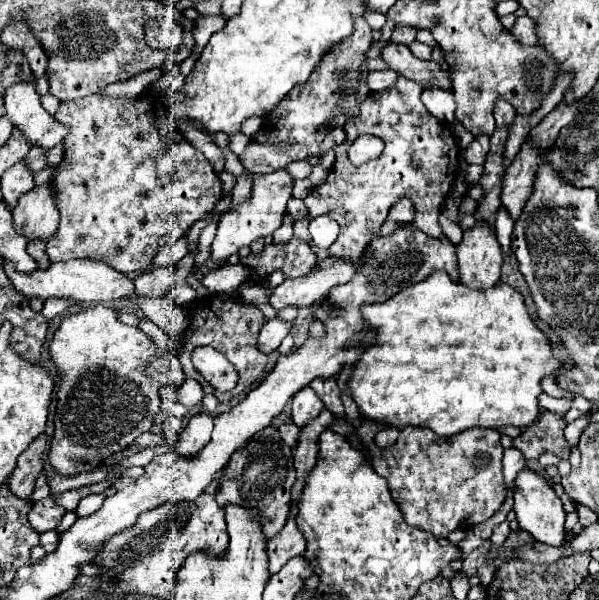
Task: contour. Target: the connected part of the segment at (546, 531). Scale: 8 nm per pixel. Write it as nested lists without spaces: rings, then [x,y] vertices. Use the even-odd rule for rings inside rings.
[[[523,467],[515,479],[513,499],[515,499],[513,509],[515,509],[521,529],[529,531],[539,543],[545,543],[545,545],[561,545],[563,543],[563,539],[565,539],[565,511],[563,511],[561,499],[555,495],[555,491],[547,483],[547,479],[543,479],[533,469]]]

